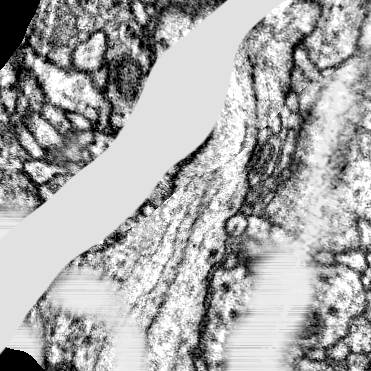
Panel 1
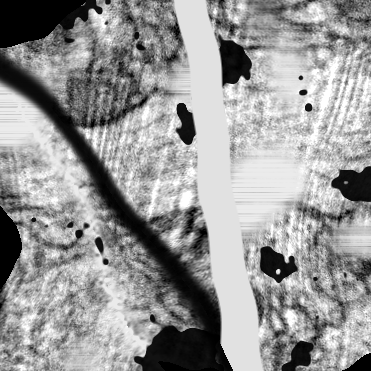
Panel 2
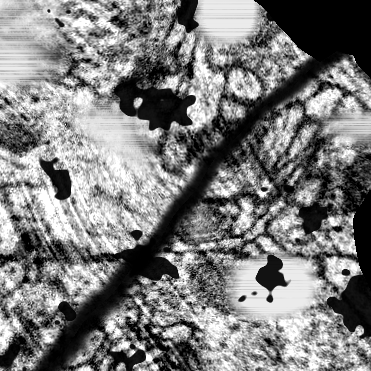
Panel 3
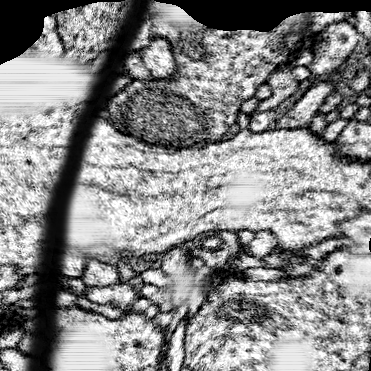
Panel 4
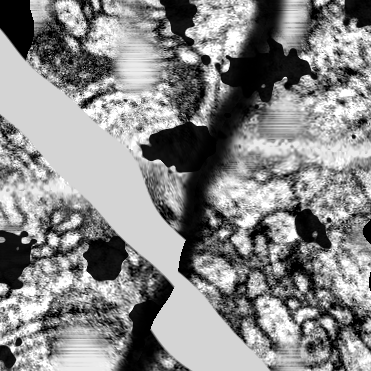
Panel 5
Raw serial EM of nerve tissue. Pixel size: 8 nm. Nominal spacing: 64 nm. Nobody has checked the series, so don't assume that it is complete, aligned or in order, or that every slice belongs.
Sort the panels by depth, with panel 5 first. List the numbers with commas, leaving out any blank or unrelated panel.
5, 3, 1, 2, 4

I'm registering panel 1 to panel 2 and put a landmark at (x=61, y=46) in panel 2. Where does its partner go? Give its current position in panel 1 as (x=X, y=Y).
(x=71, y=40)

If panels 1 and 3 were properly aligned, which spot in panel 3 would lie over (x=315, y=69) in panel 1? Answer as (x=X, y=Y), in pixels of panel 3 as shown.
(x=264, y=227)

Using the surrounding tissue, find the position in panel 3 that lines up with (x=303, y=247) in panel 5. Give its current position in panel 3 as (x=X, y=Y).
(x=270, y=81)

